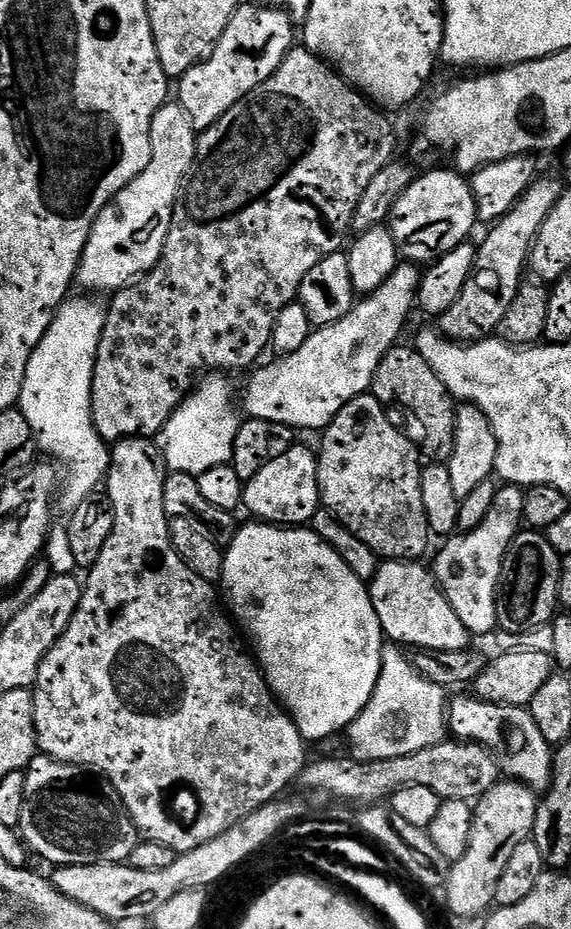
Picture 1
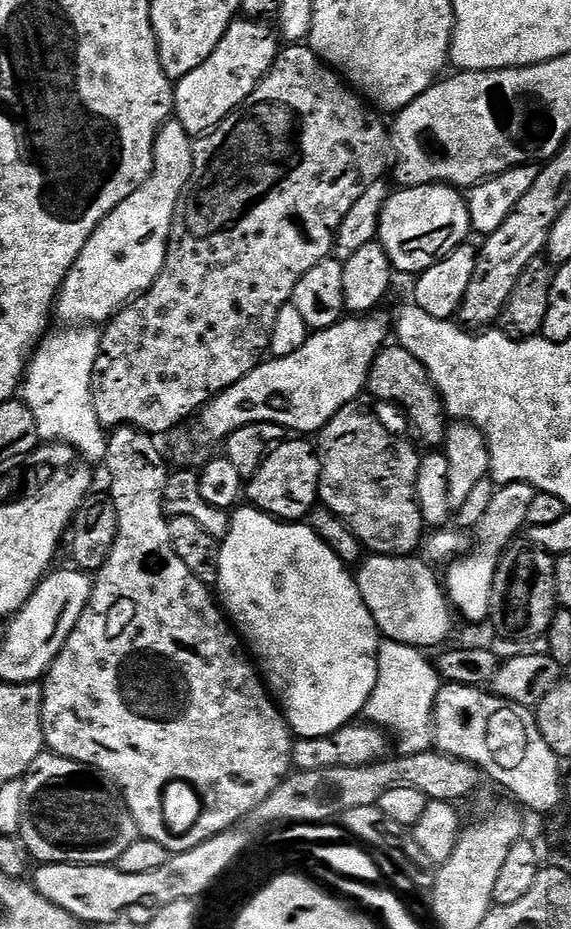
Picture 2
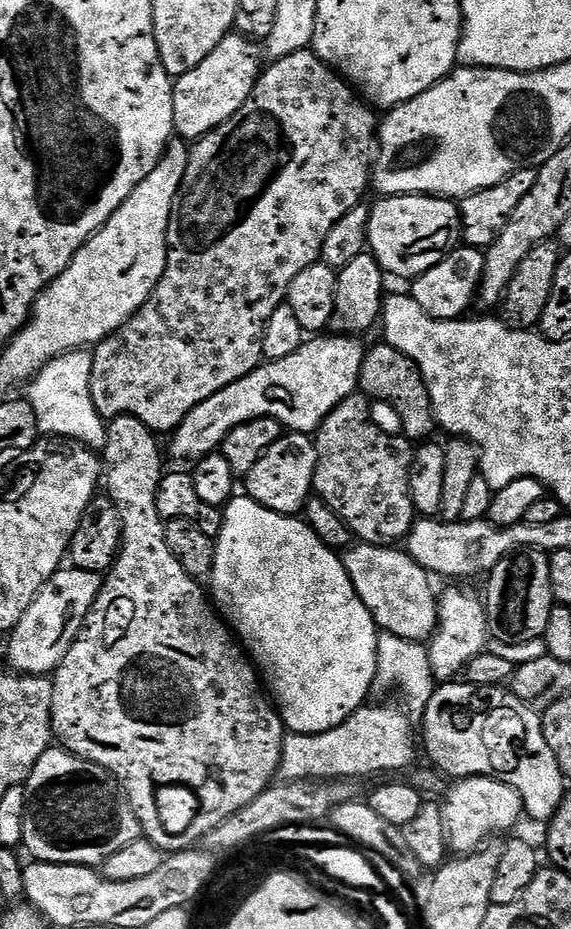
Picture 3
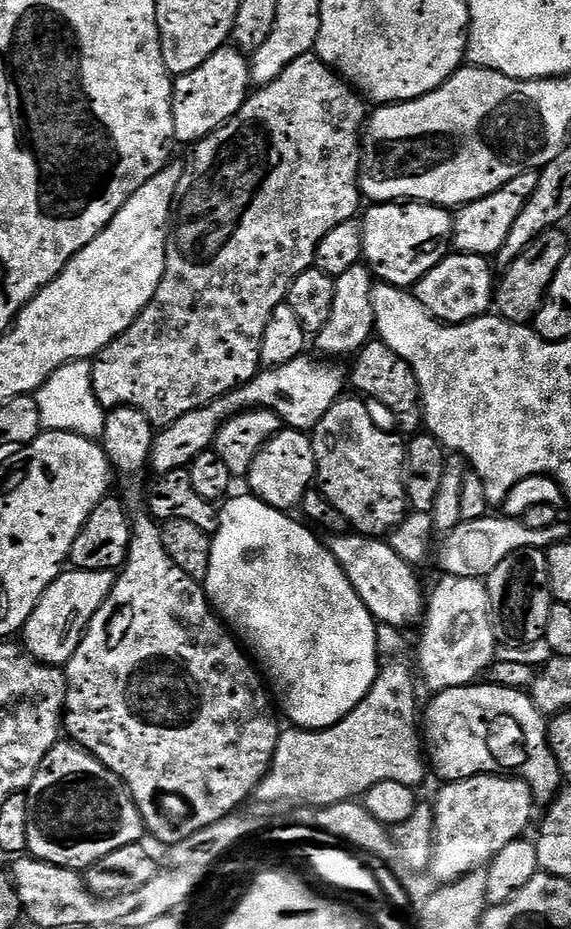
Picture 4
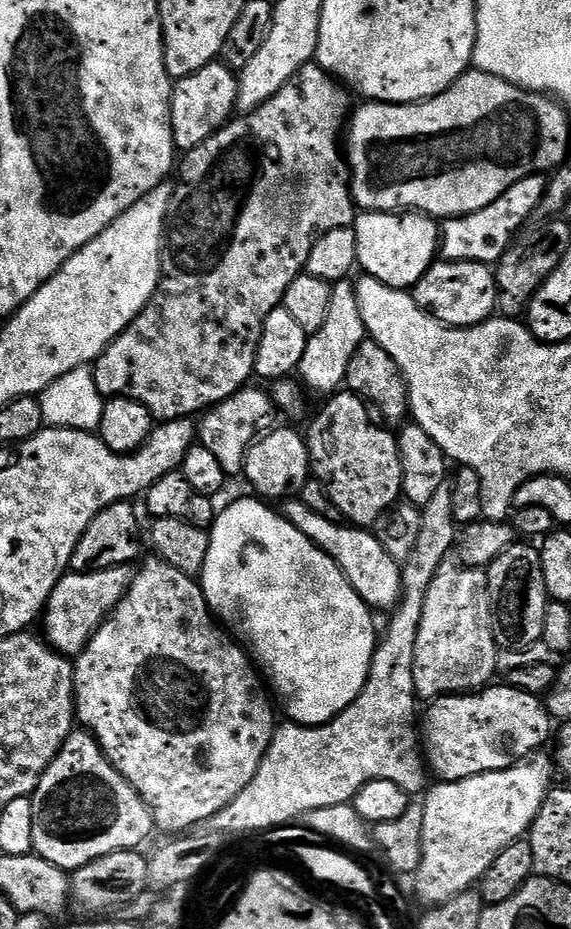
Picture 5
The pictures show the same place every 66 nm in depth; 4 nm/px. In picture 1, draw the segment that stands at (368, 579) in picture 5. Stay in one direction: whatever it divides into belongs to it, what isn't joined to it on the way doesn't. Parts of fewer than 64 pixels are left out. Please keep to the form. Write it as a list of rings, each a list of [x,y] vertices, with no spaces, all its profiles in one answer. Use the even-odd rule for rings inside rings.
[[[384,560],[370,581],[374,610],[385,637],[400,646],[412,644],[413,649],[462,650],[469,647],[468,628],[462,618],[454,614],[454,606],[450,606],[435,575],[422,565],[410,560]]]

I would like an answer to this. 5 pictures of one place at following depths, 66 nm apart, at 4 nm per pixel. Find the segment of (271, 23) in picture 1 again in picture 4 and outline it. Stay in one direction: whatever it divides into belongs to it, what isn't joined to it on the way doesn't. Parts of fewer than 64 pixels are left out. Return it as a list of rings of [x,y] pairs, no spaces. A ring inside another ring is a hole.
[[[232,46],[219,48],[213,56],[206,58],[206,62],[202,62],[202,66],[198,66],[198,70],[175,77],[172,85],[172,113],[176,140],[194,146],[206,139],[211,132],[238,114],[249,95],[250,64],[245,53],[236,51]]]

